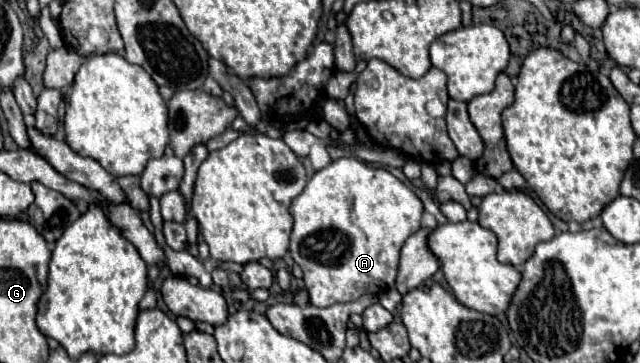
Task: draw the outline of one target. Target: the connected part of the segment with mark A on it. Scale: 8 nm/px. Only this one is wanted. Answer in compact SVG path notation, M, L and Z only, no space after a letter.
M339 158L313 174L305 190L291 202L289 212L293 216L289 254L303 270L303 282L311 296L311 304L331 306L351 302L361 294L381 294L393 288L399 250L403 242L419 230L423 204L391 172L369 168L357 158Z

